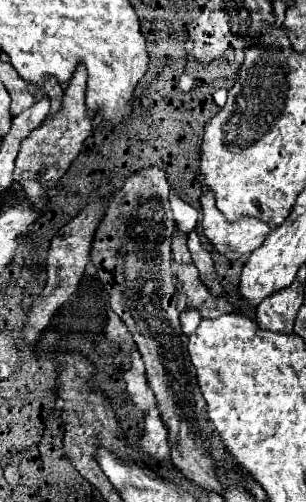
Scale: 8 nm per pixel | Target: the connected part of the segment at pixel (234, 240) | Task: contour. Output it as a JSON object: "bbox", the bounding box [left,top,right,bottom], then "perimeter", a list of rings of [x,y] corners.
{"bbox":[200,190,270,260],"perimeter":[[[210,190],[202,192],[200,204],[204,236],[230,260],[246,260],[270,232],[268,224],[252,216],[240,216],[236,222],[228,222],[226,216],[214,208],[214,194],[210,194]]]}

